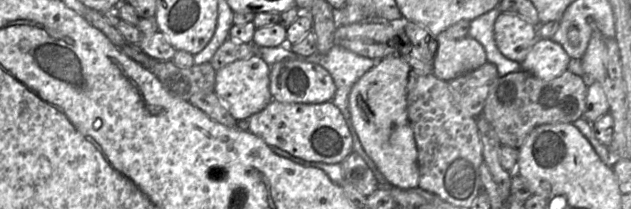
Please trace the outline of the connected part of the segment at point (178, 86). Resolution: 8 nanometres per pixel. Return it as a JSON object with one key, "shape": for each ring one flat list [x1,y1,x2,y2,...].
{"shape":[[125,43,118,49,150,71,169,94,188,101,194,94,215,90,216,70,210,62,178,67,172,60,156,60,146,55,138,44]]}

